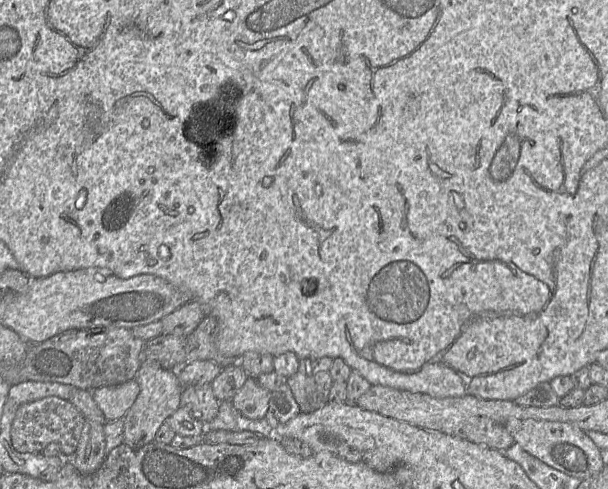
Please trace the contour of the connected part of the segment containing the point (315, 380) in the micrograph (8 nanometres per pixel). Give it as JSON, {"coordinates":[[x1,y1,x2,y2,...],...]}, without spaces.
{"coordinates":[[311,358,299,360,298,371,284,381,302,413,312,413,324,407,329,402,333,382,330,371,308,374,308,365,311,365]]}

